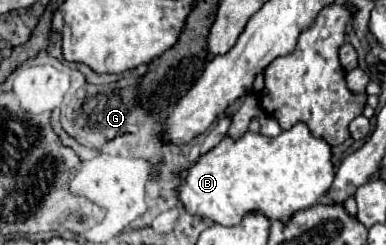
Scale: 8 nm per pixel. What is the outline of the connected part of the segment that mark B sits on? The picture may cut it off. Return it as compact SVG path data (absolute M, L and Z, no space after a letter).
M297 122L291 130L285 130L275 138L267 138L259 132L247 132L239 140L231 140L229 136L225 136L213 150L203 154L189 168L185 182L177 190L179 200L189 214L211 218L221 226L237 226L249 212L261 212L269 220L289 222L295 212L315 206L319 198L327 194L333 184L333 176L335 168L331 162L331 146L323 138L313 136L303 122Z

